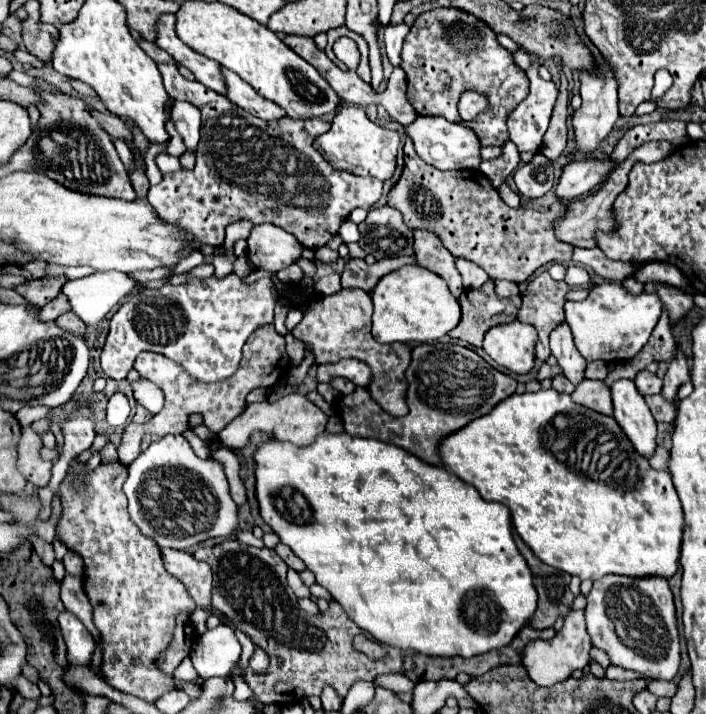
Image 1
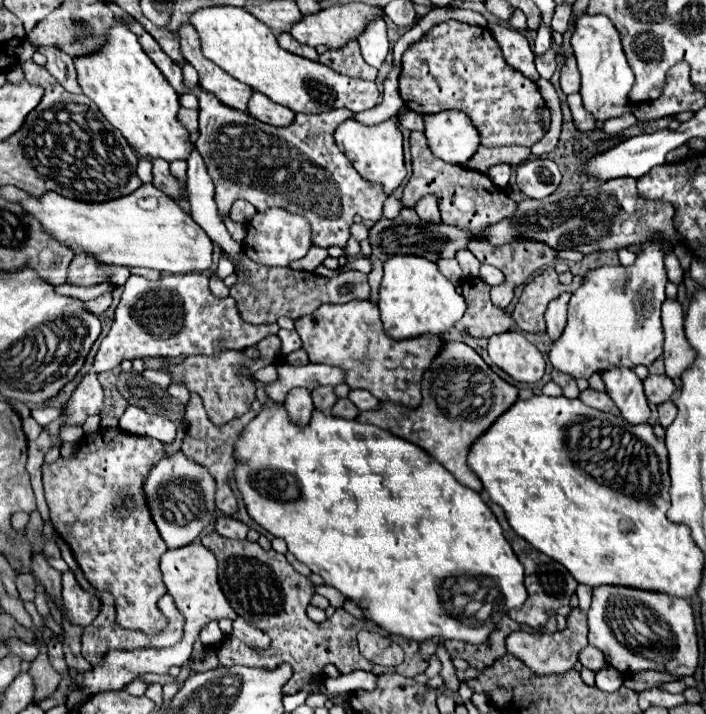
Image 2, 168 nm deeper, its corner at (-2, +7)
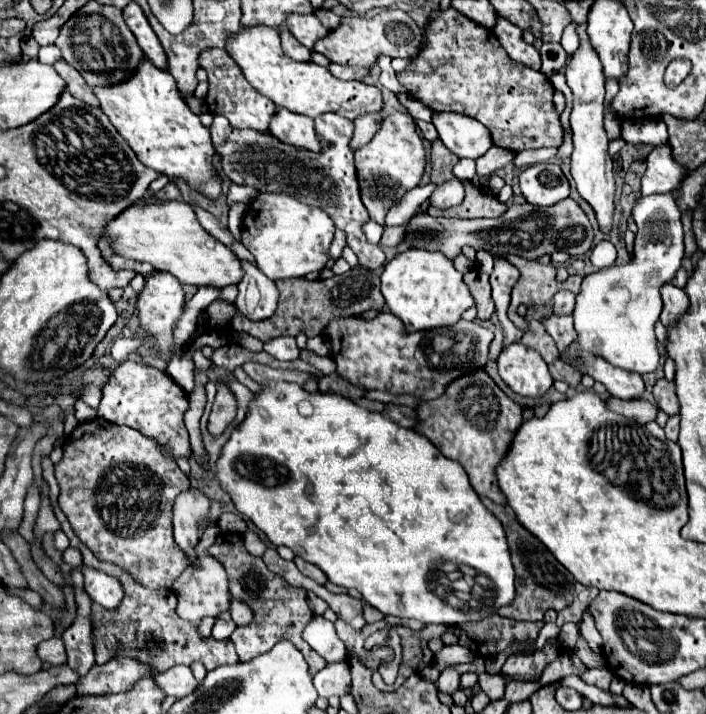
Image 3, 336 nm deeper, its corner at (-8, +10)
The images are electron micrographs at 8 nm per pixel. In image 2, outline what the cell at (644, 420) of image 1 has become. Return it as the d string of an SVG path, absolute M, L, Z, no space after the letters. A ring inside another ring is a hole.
M614 367L602 371L602 379L606 383L606 393L620 409L622 417L632 425L648 423L650 405L642 389L642 381L628 367Z

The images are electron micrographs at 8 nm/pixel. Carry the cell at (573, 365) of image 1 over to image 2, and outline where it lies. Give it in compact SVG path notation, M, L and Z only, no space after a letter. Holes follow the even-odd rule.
M562 293L558 299L550 301L552 305L548 305L546 327L548 327L548 335L550 335L552 341L558 341L560 333L564 333L564 327L566 327L566 305L568 305L570 297L572 297L572 293Z

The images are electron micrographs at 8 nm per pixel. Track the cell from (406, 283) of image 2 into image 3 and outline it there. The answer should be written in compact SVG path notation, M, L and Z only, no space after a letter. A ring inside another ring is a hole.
M418 248L402 252L384 266L380 278L388 310L404 322L408 332L452 326L468 308L474 306L474 298L462 280L462 272L458 272L452 266L452 260L446 260L440 252Z

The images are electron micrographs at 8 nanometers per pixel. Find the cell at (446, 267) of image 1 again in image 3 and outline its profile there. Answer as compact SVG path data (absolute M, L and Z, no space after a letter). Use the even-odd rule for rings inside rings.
M452 178L450 182L440 184L434 194L430 196L432 206L436 208L450 208L450 206L458 206L464 200L464 184L458 178Z

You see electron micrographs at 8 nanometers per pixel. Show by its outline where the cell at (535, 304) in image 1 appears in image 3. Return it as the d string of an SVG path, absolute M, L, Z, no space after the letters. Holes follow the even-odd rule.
M506 254L504 258L512 266L518 266L518 270L520 270L520 278L512 290L512 304L508 308L508 318L522 330L526 328L526 320L520 318L516 312L520 304L524 304L524 306L534 304L536 308L540 308L546 302L550 302L558 290L572 290L576 294L580 290L582 276L572 276L566 282L556 282L556 266L554 264L540 264L536 260L518 258L514 254Z

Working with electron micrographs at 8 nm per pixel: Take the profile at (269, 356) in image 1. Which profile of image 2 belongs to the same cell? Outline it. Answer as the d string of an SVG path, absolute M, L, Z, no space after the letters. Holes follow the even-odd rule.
M278 335L264 337L256 345L256 349L260 353L258 359L248 357L246 351L226 351L226 353L220 353L218 357L202 357L202 355L184 357L182 363L176 363L176 365L168 363L168 357L146 357L142 361L144 361L146 369L168 373L172 377L172 383L184 383L188 387L188 391L200 395L202 401L204 401L204 409L206 409L210 421L216 423L216 425L224 425L224 423L244 415L250 409L252 401L256 399L254 373L260 367L278 363L282 359L282 343L280 343ZM248 367L250 367L250 373L244 373L244 369L248 369Z

